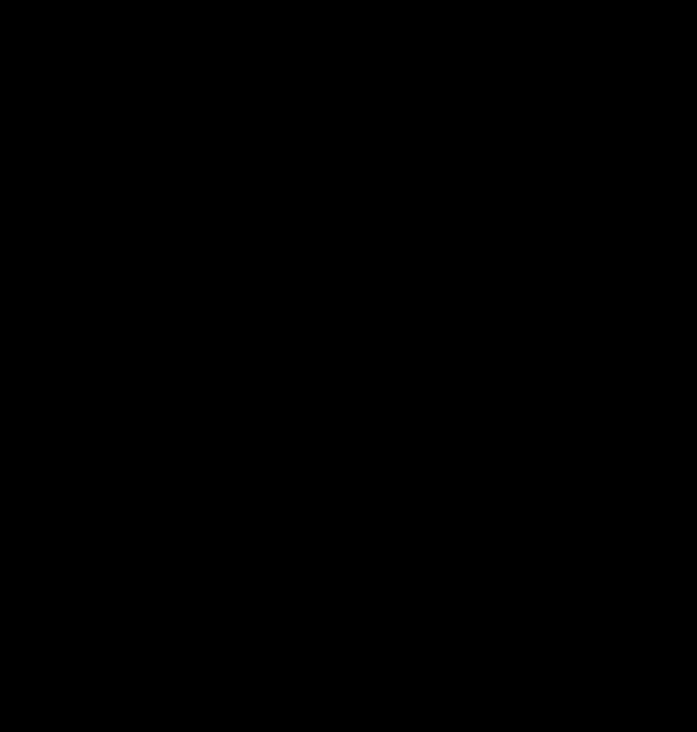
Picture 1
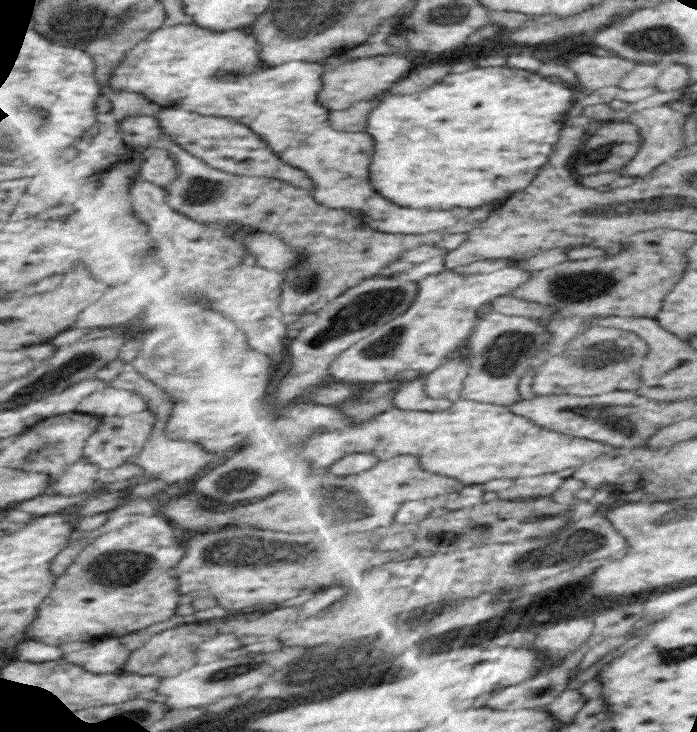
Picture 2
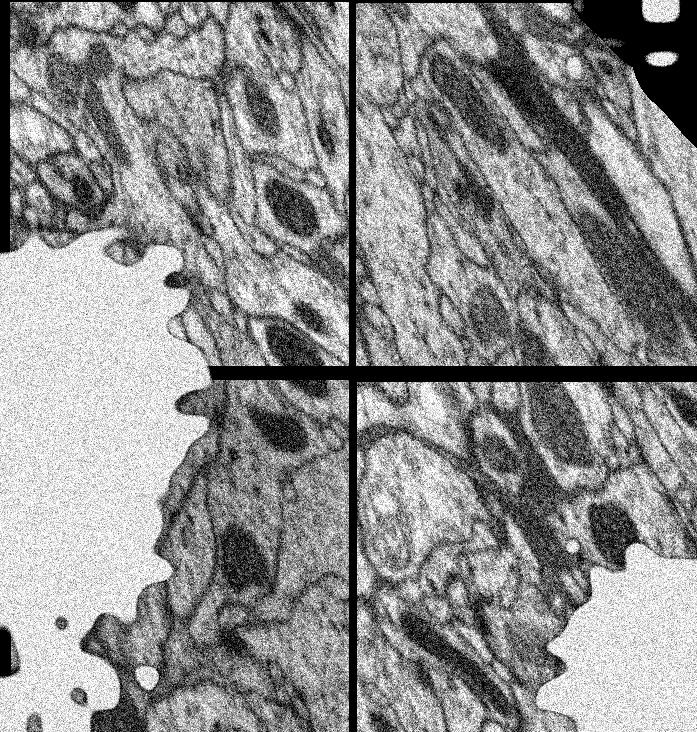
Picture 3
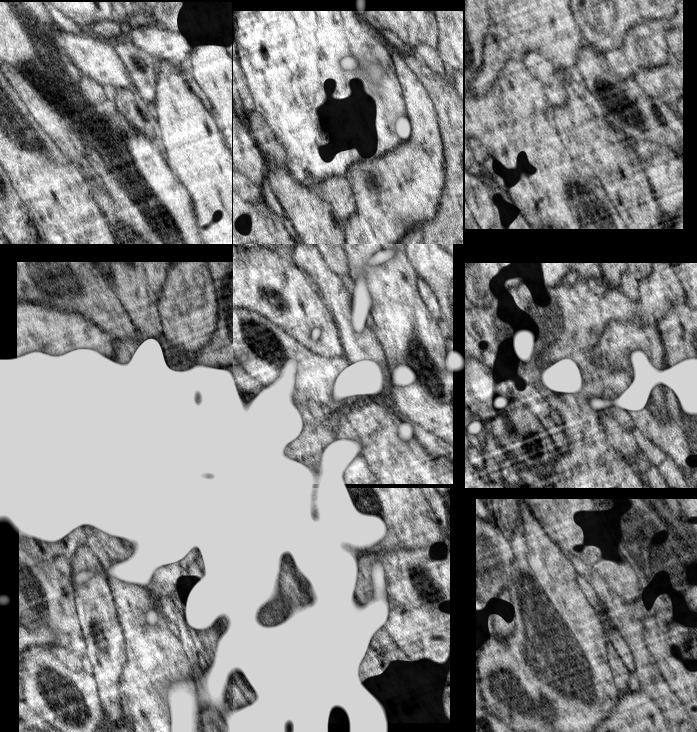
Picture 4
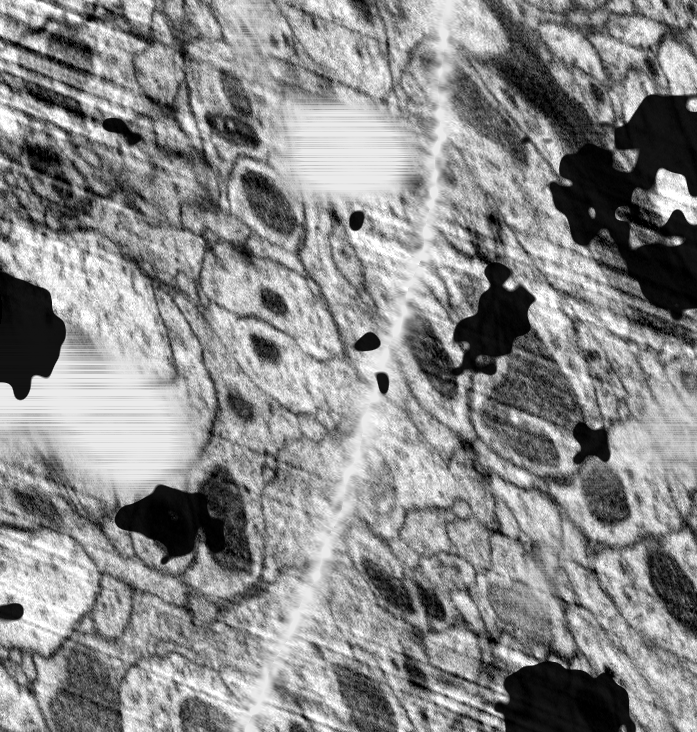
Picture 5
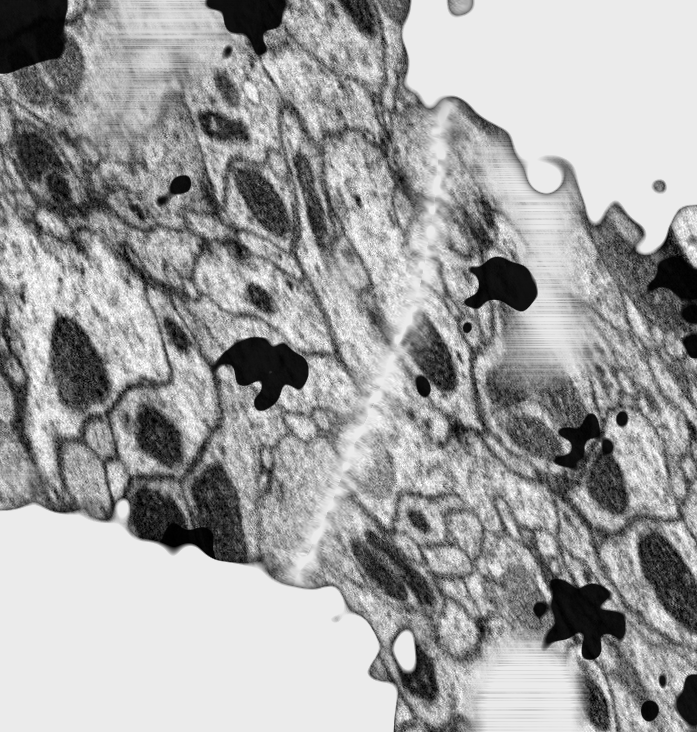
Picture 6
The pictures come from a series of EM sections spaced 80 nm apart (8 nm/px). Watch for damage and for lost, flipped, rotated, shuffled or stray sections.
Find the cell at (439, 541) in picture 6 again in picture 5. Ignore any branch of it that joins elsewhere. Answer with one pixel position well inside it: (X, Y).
(427, 533)

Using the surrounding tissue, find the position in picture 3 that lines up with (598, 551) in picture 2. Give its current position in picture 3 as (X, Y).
(453, 63)

